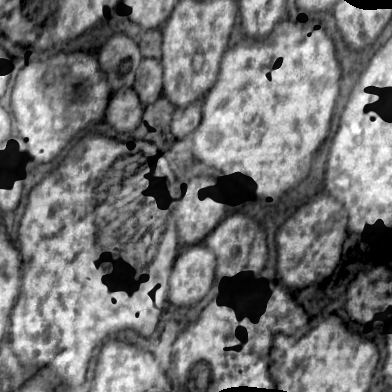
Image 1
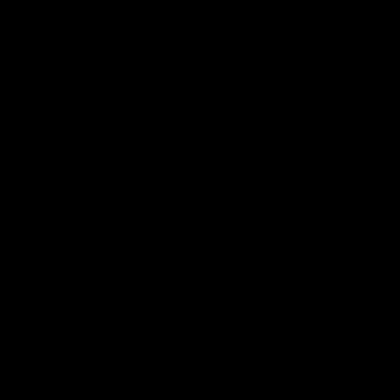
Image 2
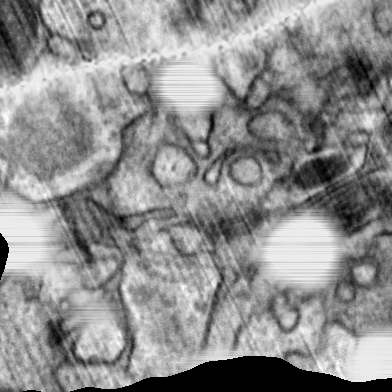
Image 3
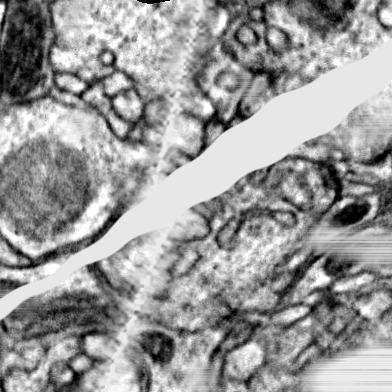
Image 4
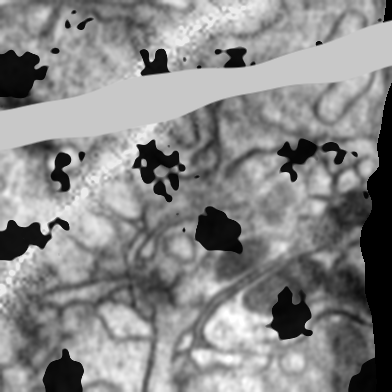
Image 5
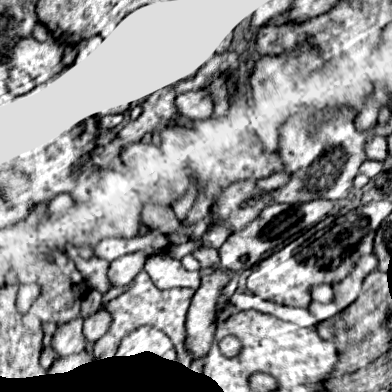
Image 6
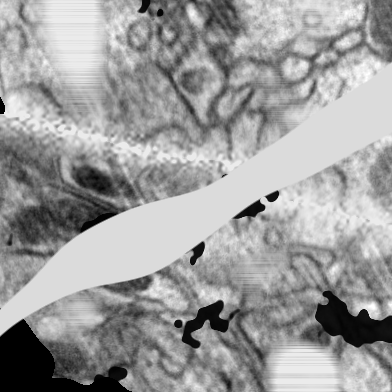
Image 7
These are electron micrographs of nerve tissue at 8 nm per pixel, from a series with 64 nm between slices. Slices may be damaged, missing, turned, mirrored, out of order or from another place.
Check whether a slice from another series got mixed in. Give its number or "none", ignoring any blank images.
1

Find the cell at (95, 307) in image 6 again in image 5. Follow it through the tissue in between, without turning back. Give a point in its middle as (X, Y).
(39, 357)

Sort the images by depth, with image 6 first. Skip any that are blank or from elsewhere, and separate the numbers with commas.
6, 5, 3, 7, 4

